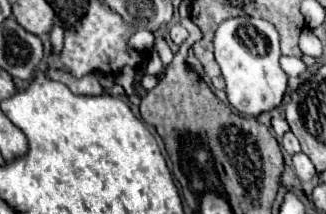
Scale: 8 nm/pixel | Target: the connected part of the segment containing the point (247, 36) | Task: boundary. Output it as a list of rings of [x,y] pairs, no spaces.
[[[237,16],[225,20],[215,32],[215,60],[227,84],[225,92],[229,104],[243,116],[259,116],[263,112],[271,112],[283,102],[289,84],[279,58],[279,34],[275,26],[263,18]]]

